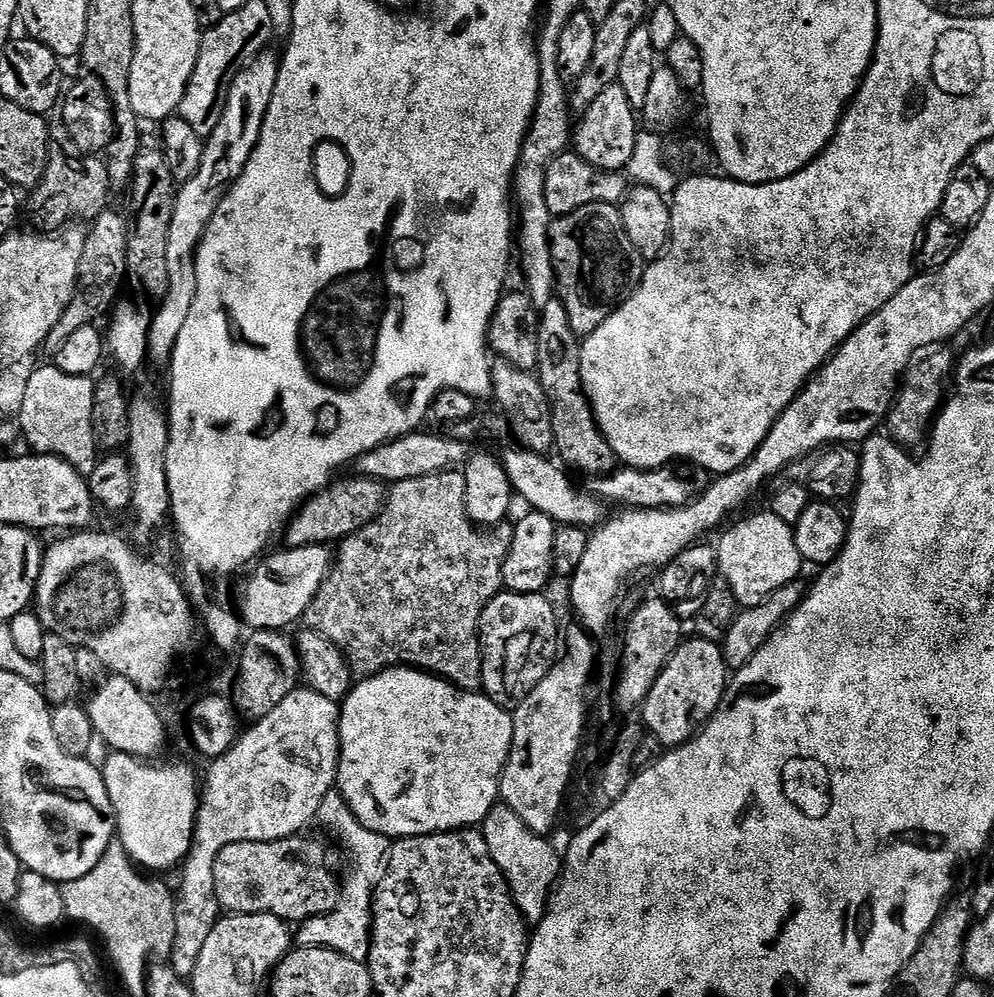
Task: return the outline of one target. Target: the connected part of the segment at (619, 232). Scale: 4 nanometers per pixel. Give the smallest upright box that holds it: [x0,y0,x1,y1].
[548,204,636,338]

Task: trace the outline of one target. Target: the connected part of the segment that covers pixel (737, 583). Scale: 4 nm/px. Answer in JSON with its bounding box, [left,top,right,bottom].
[716,510,802,608]

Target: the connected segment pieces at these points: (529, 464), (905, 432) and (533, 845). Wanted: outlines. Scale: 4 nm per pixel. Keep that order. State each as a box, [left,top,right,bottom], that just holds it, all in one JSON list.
[[502,446,606,530],[886,343,954,446],[482,802,562,925]]

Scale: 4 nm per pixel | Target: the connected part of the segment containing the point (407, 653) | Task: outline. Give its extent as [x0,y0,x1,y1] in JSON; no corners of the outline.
[303,471,512,692]

